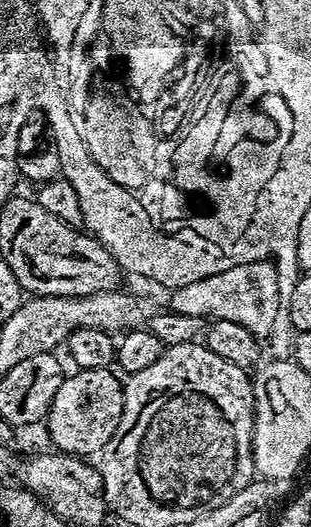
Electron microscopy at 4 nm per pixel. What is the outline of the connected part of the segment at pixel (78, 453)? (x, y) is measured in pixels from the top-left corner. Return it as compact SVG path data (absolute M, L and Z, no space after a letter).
M111 368L76 369L65 376L58 395L46 418L48 437L55 448L65 455L88 459L99 454L110 443L118 423L122 419L124 386L121 378Z

